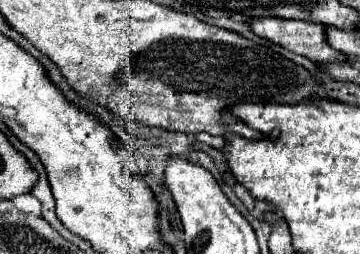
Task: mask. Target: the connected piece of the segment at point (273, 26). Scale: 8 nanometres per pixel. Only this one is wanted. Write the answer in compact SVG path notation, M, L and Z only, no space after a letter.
M264 17L248 21L252 31L258 37L264 37L292 53L304 55L316 63L332 63L342 61L344 55L332 49L326 41L324 25L310 23L310 21L292 21L280 17Z

